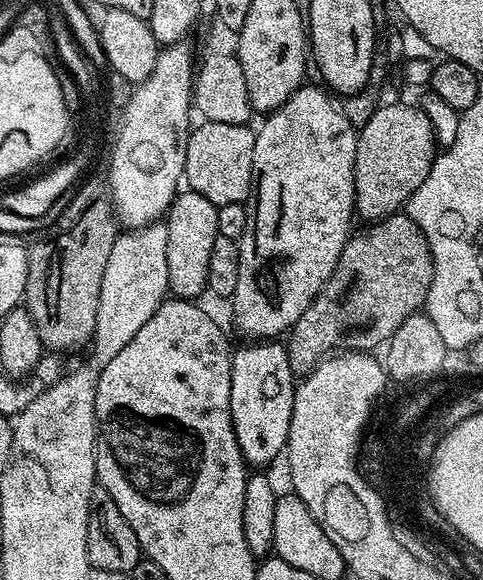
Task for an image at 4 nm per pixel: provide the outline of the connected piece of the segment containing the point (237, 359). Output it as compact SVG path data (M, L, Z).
M249 342L246 348L233 352L231 366L231 422L246 465L261 470L286 451L291 430L291 410L295 391L295 373L289 361L289 349L281 342Z

